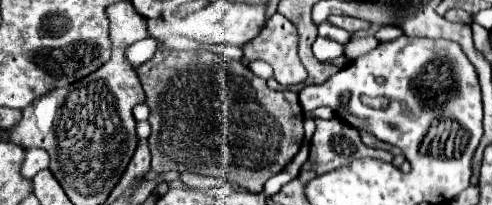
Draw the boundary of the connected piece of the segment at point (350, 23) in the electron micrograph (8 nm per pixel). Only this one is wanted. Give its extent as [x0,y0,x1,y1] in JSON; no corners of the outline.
[328,17,370,33]

